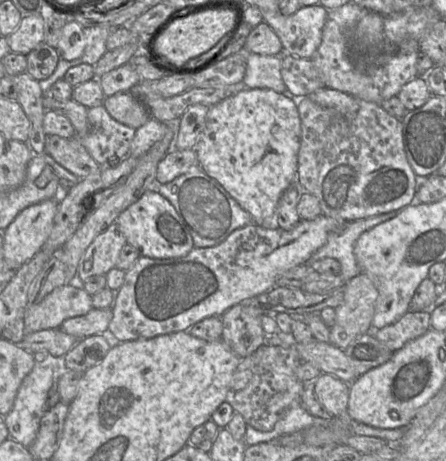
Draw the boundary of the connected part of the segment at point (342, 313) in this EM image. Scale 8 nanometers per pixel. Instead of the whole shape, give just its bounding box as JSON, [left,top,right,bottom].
[329,273,378,350]

